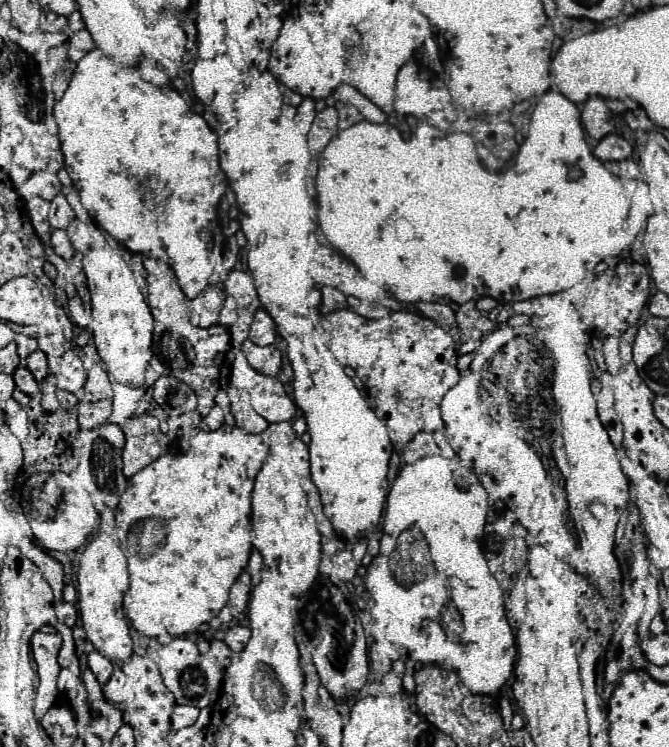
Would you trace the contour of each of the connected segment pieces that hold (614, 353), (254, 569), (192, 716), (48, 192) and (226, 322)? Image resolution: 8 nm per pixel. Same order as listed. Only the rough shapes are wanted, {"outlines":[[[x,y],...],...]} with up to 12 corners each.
{"outlines":[[[618,336],[604,338],[602,354],[606,368],[616,374],[620,368]],[[252,548],[246,570],[256,576],[262,568],[262,556]],[[176,704],[172,728],[180,730],[194,724],[198,708],[192,704]],[[36,172],[14,186],[24,200],[50,202],[62,184],[52,172]],[[228,296],[218,324],[230,328],[238,320],[236,302]]]}

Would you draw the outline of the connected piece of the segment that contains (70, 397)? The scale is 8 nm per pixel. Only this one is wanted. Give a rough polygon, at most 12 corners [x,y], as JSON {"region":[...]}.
{"region":[[58,390],[58,402],[64,410],[74,410],[76,394]]}

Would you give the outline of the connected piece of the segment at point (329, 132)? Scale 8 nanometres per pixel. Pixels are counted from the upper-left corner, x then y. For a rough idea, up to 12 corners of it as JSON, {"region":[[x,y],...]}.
{"region":[[338,112],[318,114],[308,140],[314,158],[338,132]]}

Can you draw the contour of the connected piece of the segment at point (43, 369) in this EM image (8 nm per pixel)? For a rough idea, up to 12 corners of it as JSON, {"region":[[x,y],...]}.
{"region":[[40,350],[24,358],[24,366],[40,382],[48,374],[48,360]]}

